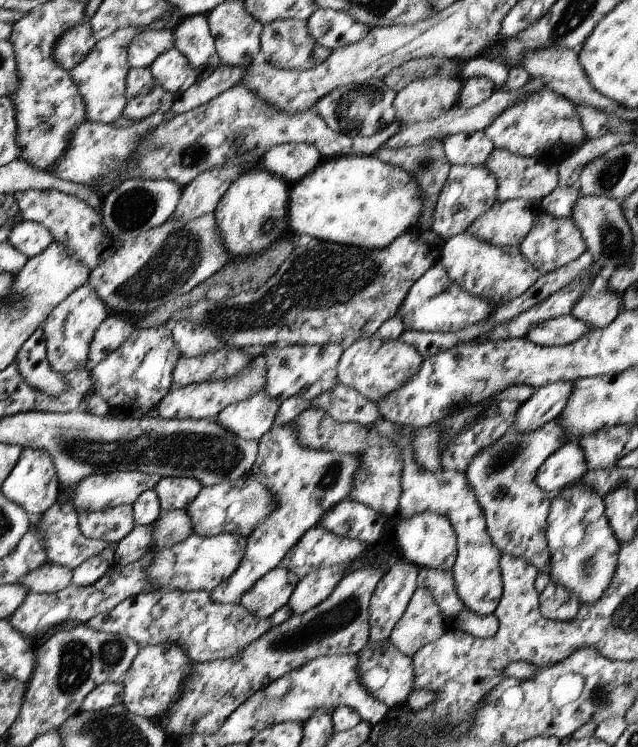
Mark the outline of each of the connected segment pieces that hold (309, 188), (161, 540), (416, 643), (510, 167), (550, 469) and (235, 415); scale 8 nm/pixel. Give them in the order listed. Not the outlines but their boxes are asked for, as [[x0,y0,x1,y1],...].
[[288,155,422,248],[153,510,195,548],[389,587,448,658],[484,149,559,202],[536,440,588,495],[216,390,281,441]]

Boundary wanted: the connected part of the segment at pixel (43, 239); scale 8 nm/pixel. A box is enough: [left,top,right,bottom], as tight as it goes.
[7,221,54,260]

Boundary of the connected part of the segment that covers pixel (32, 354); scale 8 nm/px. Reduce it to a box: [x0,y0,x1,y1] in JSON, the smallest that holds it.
[15,322,66,396]

